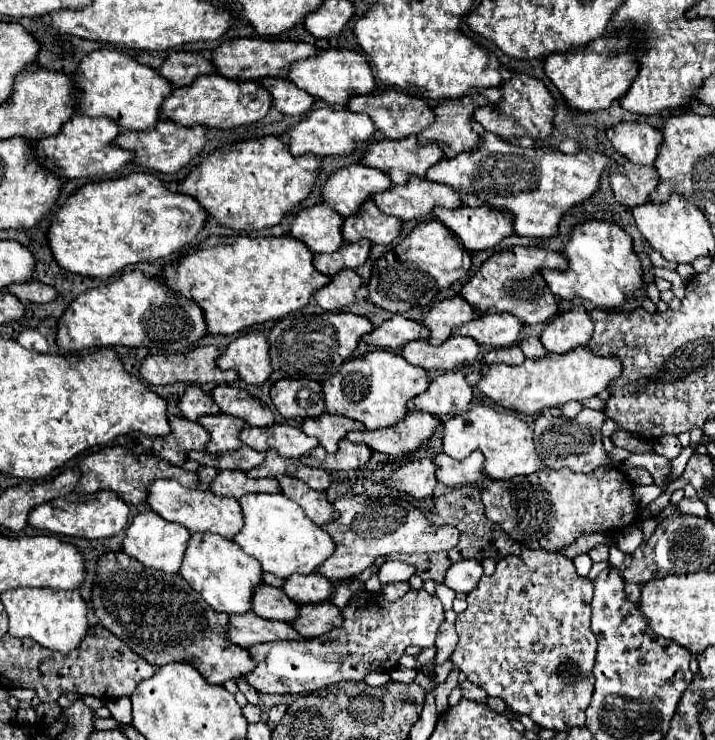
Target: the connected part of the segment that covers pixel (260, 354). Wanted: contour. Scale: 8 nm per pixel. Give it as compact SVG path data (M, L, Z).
M250 331L234 339L216 359L220 369L234 369L238 377L250 385L262 385L270 373L268 339L262 331Z

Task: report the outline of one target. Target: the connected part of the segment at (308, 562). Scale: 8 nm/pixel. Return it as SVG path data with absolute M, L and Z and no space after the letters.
M252 493L240 497L238 503L242 505L244 527L234 535L234 543L244 549L244 553L258 559L262 571L274 573L280 579L286 579L292 573L308 575L334 553L332 539L318 525L314 525L294 501L282 497L282 493Z

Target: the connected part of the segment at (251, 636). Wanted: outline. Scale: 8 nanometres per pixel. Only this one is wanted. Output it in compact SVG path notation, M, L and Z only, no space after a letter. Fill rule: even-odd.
M252 611L250 613L232 613L228 617L226 637L228 637L228 641L232 641L240 647L250 647L256 643L266 643L266 641L276 641L276 639L302 641L302 635L298 635L290 623L262 619L262 617L254 615Z

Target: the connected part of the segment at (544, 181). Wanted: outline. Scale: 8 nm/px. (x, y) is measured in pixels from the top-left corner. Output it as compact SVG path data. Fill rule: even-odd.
M484 131L478 149L438 161L438 165L428 169L426 179L454 187L464 205L486 205L510 211L514 215L514 233L520 237L552 237L562 215L570 207L590 199L600 185L604 167L612 165L612 159L602 153L578 151L566 155L556 149L542 151L540 147L520 147Z

